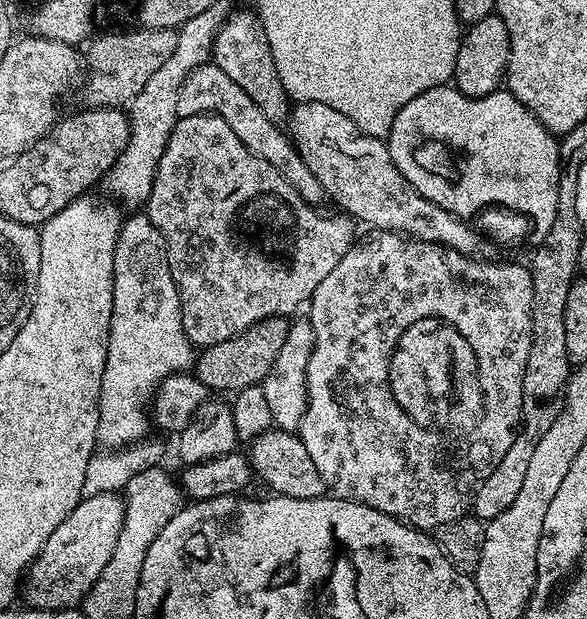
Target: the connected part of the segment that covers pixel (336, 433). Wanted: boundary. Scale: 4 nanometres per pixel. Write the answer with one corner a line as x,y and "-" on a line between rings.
375,229
370,234
371,236
368,239
360,238
349,249
349,253
345,253
345,257
341,257
341,261
337,261
337,266
329,272
329,277
325,277
325,281
321,281
321,285
317,285
317,289
310,297
309,308
311,307
311,312
309,312
309,318
313,325
315,344
313,345
313,353
309,357
309,369
307,370
307,408
297,434
300,441
305,445
309,457
313,457
313,465
317,465
317,473
321,473
321,477
327,482
328,488
338,498
354,499
356,503
369,505
381,513
392,515
395,519
407,524
408,527
434,529
445,525
445,521
457,521
462,515
468,514
472,510
475,490
481,485
481,481
485,481
485,477
489,477
489,473
493,473
493,469
497,469
501,457
505,457
509,445
513,445
513,437
521,422
519,414
521,409
521,381
525,377
525,361
529,357
529,345
531,344
533,281
531,280
530,270
526,266
518,267
515,263
478,263
481,262
478,258
462,255
460,251
452,247
404,237
396,231

